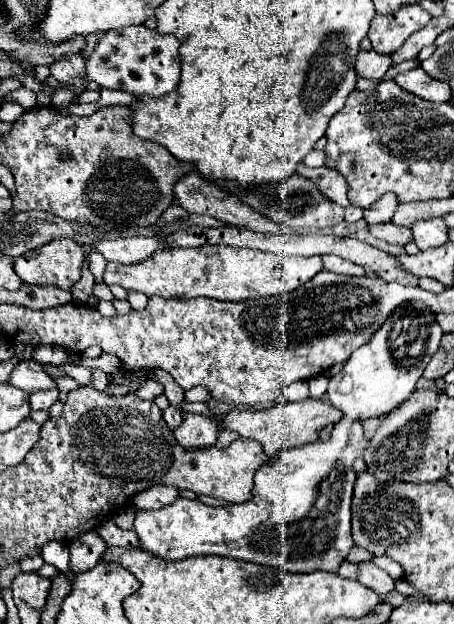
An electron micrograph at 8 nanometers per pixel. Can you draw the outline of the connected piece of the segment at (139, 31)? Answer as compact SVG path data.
M143 24L127 26L105 32L103 38L99 38L93 52L85 58L85 76L87 80L95 82L101 90L121 90L137 98L163 98L165 94L177 90L181 82L179 60L179 40L175 36L159 34L155 32L155 28L147 28Z

